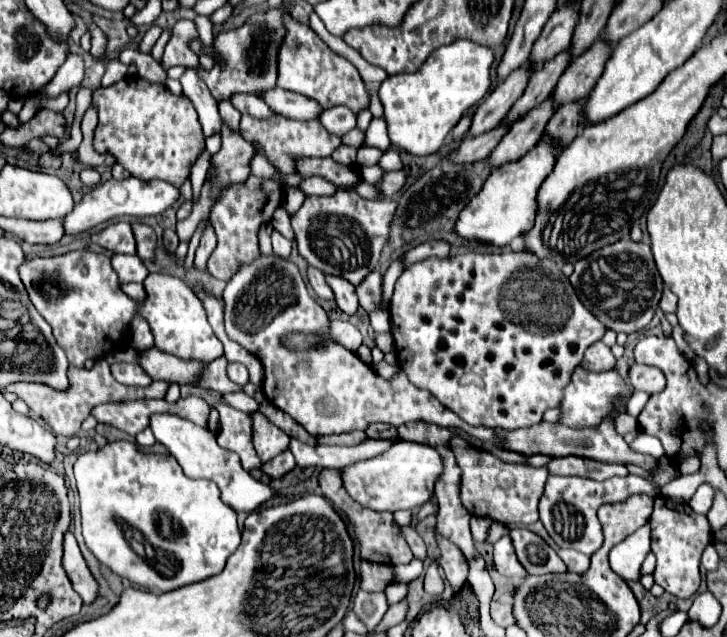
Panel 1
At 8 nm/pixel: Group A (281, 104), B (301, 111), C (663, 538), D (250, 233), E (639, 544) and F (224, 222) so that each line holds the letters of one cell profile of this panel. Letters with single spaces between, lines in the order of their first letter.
A B
C
D F
E

